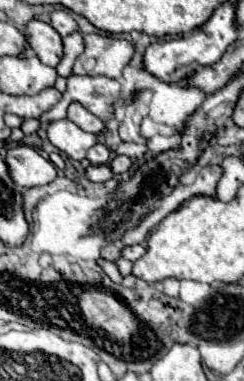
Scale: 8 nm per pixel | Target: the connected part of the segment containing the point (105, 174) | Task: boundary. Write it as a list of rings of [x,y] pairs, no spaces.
[[[91,165],[89,169],[87,169],[87,177],[91,179],[91,181],[109,181],[109,179],[113,179],[115,177],[115,173],[111,171],[111,167],[109,165]]]

